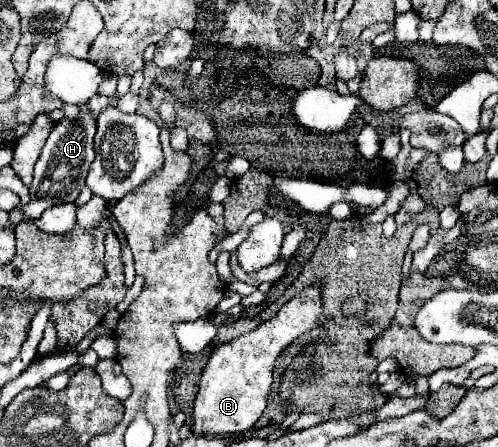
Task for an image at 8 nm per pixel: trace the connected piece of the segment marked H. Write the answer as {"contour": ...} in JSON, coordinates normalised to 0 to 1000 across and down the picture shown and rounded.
{"contour":[[[161,233],[161,264],[141,268],[129,264],[104,282],[104,295],[88,322],[88,336],[68,371],[68,403],[60,412],[60,452],[36,456],[32,470],[60,492],[84,483],[84,474],[100,461],[149,452],[161,425],[169,421],[173,385],[189,358],[189,300],[193,300],[193,264],[185,260],[177,233]]]}

